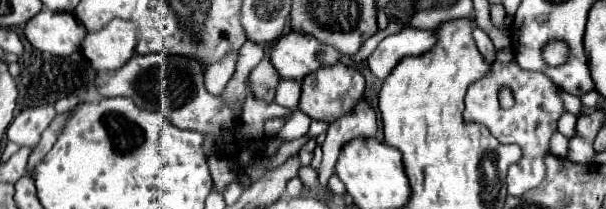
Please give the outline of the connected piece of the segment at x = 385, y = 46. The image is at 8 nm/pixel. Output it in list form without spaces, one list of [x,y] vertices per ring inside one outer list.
[[[405,28],[395,36],[387,36],[367,58],[367,66],[379,80],[385,80],[403,56],[419,56],[431,50],[435,40],[433,30]]]

